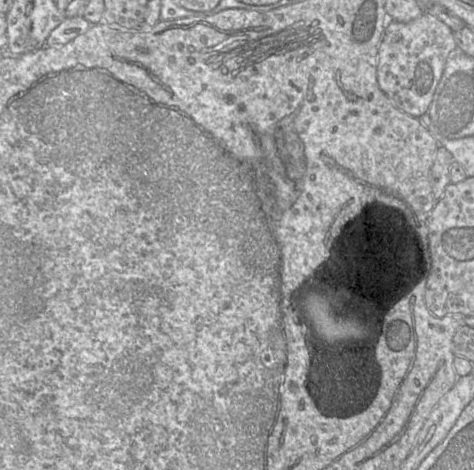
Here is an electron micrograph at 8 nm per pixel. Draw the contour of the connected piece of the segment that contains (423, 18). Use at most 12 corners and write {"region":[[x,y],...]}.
{"region":[[427,11],[388,20],[379,87],[400,110],[428,112],[454,32]]}

